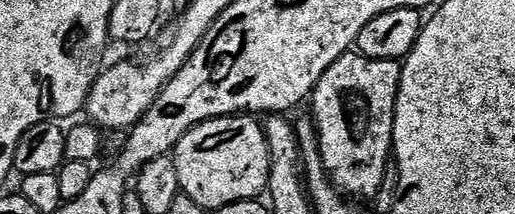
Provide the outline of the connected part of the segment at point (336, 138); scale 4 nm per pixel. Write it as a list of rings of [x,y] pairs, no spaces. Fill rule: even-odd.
[[[350,50],[326,70],[313,88],[311,119],[317,129],[321,164],[334,188],[346,197],[373,196],[385,184],[385,167],[388,164],[390,167],[393,151],[393,123],[400,85],[401,64],[398,61],[367,58],[356,50]]]

